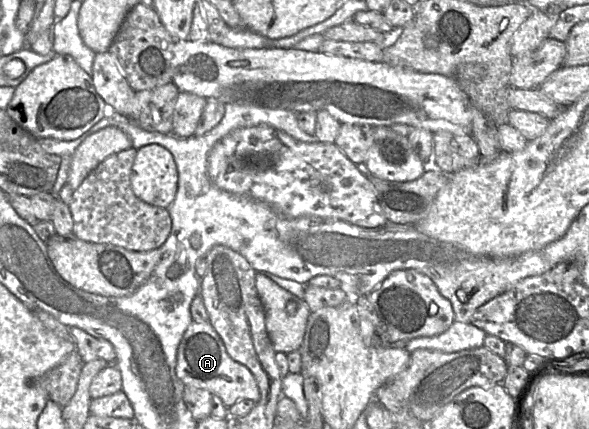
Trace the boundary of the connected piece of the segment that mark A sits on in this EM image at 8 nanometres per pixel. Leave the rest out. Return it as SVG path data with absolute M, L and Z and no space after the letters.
M192 321L188 326L178 347L175 370L186 386L206 389L218 395L228 408L244 398L255 403L260 400L255 377L246 366L229 356L221 337L210 322Z

